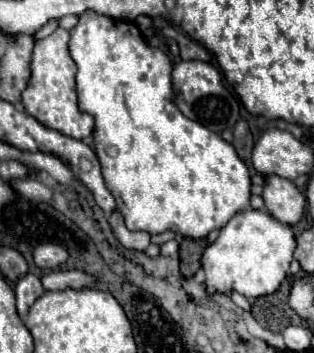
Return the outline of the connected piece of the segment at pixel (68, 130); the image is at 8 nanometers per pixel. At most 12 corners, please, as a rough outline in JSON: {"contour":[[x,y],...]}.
{"contour":[[69,31],[35,41],[25,113],[83,141],[95,121],[79,111]]}

